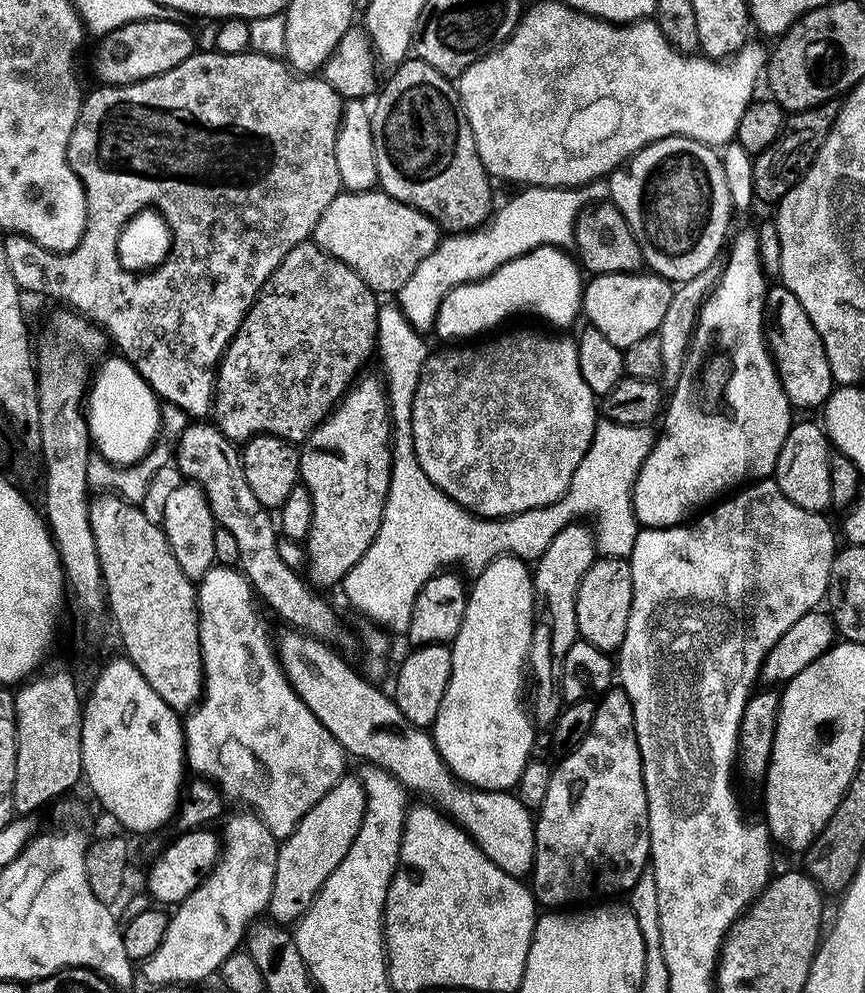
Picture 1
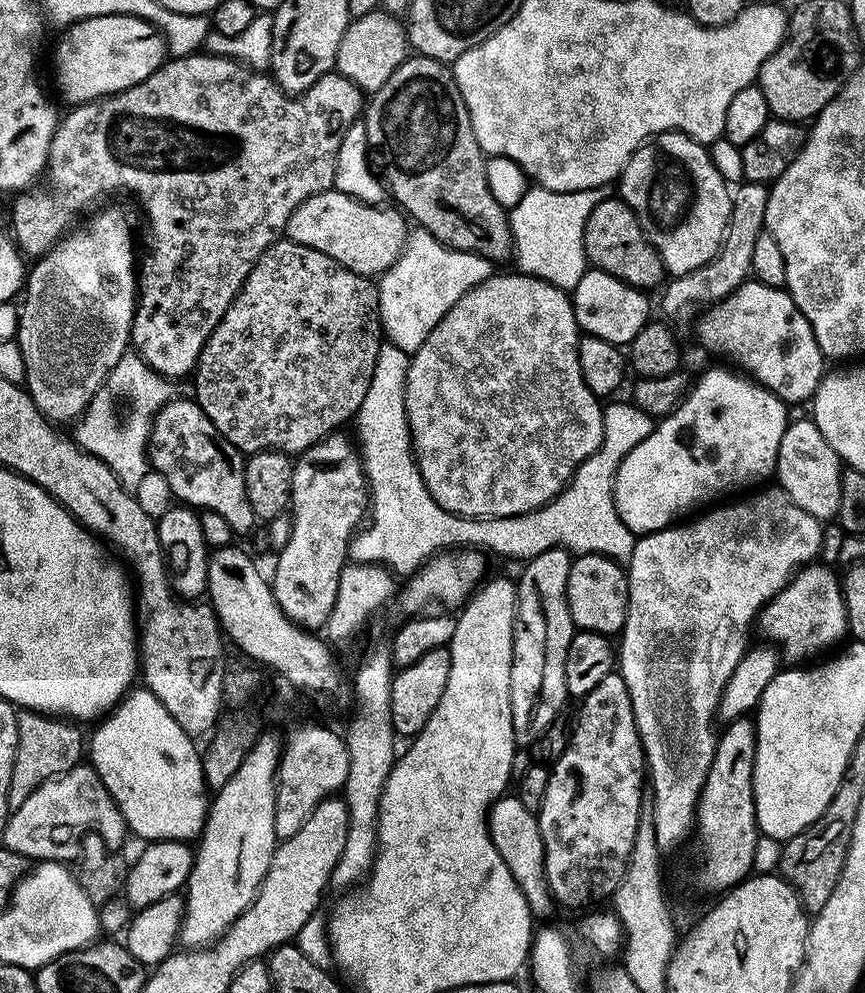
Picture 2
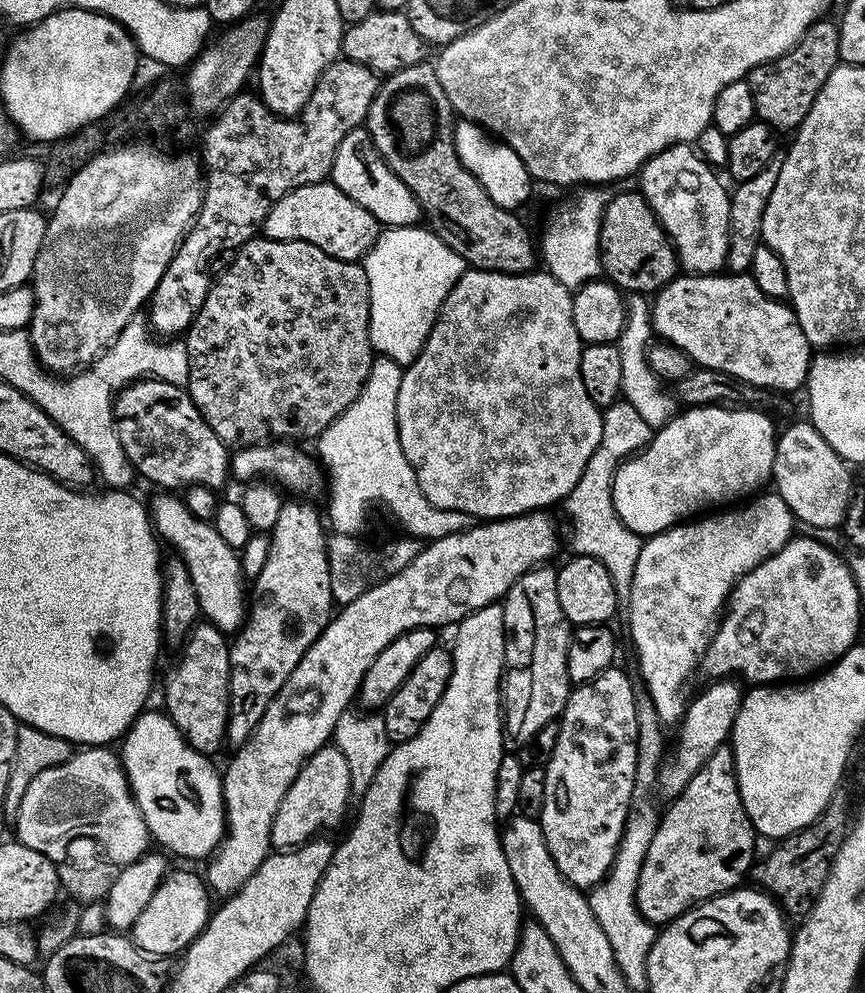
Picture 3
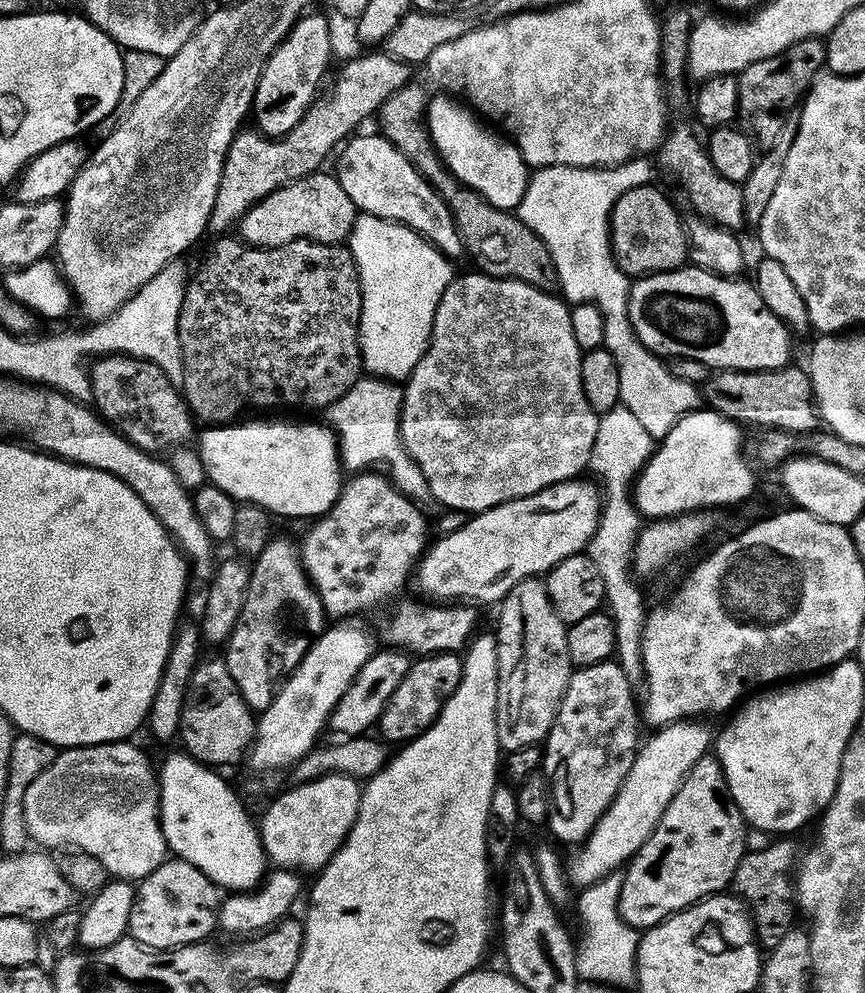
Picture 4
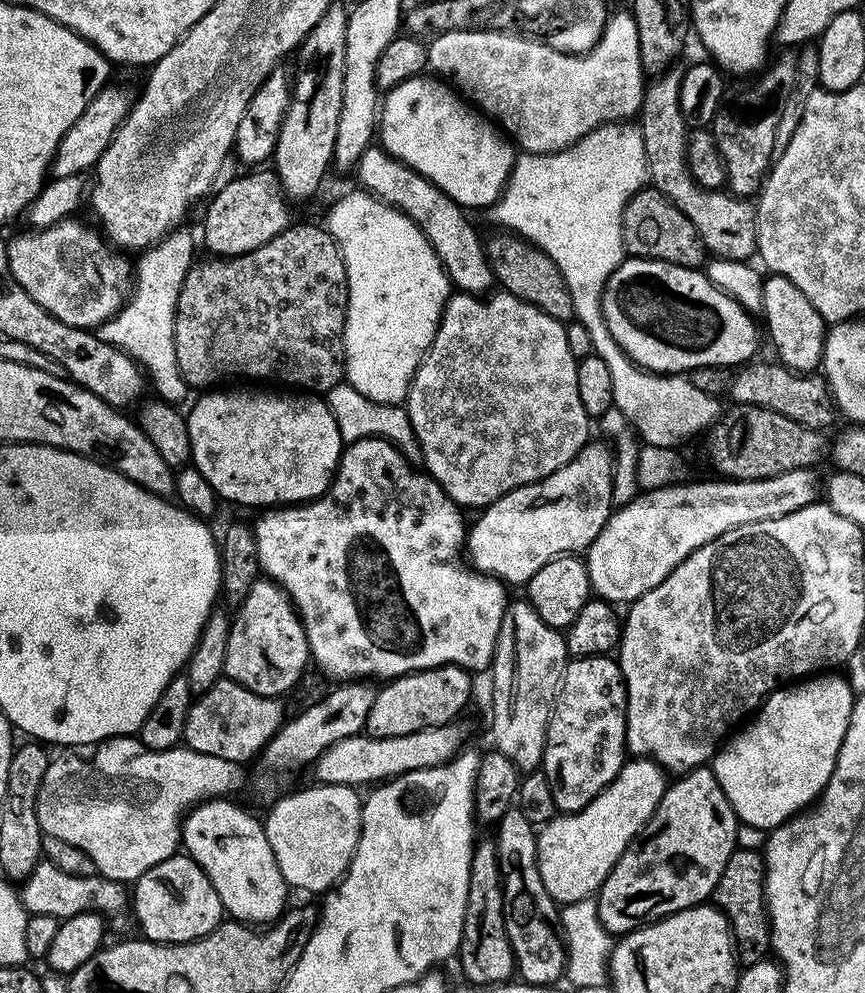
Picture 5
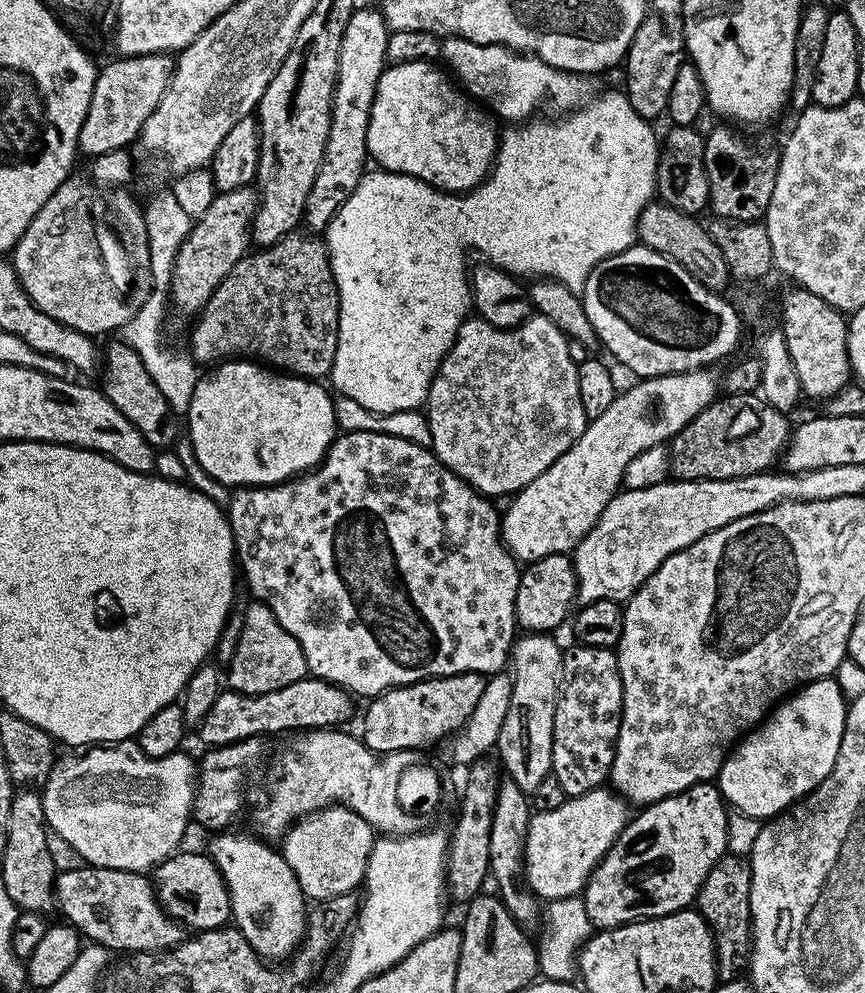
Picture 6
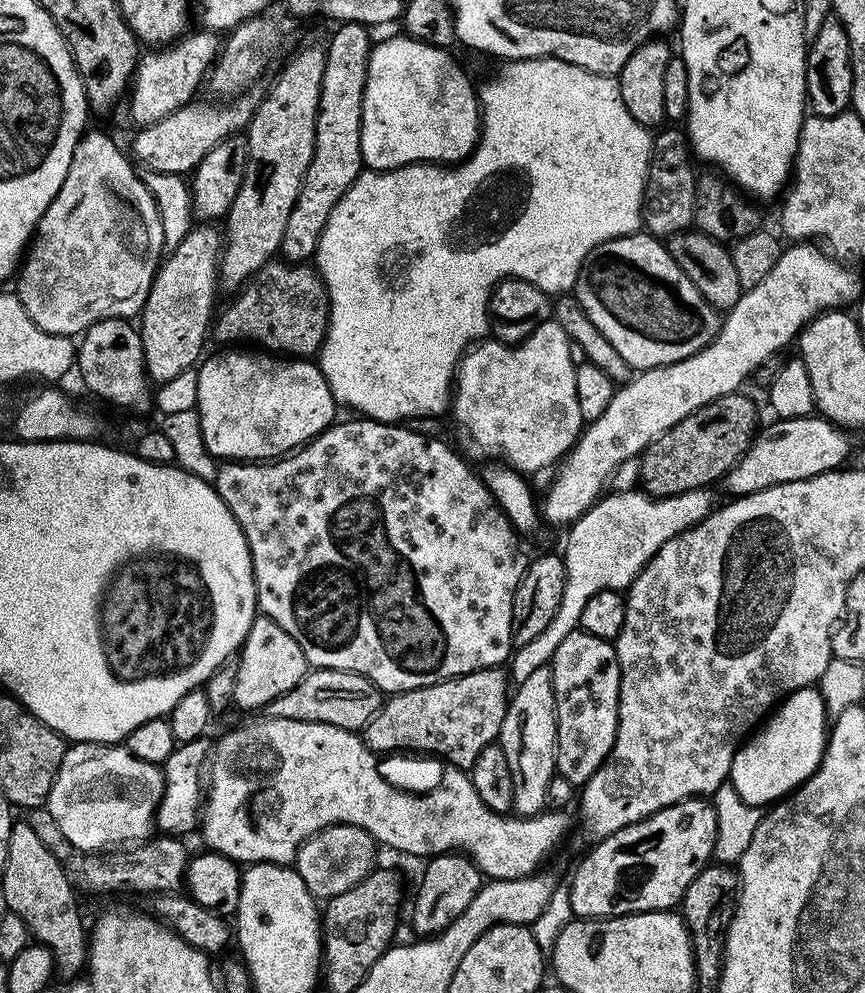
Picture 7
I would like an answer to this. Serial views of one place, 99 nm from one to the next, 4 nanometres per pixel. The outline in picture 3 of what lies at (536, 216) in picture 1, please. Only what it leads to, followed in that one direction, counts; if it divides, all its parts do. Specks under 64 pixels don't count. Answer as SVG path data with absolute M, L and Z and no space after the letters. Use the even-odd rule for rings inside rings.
M588 186L583 190L577 191L580 192L577 194L573 200L568 200L565 204L560 204L556 208L556 213L548 220L548 225L544 228L544 244L542 240L542 260L544 260L548 265L546 265L547 271L551 276L556 279L558 282L562 282L569 290L577 290L583 287L584 284L588 284L592 281L595 281L597 277L601 275L602 269L600 267L600 219L604 217L604 205L606 203L606 195L604 196L605 189L600 186ZM385 227L362 261L370 286L372 351L401 366L413 364L420 357L442 302L466 270L462 257L442 236L422 227Z

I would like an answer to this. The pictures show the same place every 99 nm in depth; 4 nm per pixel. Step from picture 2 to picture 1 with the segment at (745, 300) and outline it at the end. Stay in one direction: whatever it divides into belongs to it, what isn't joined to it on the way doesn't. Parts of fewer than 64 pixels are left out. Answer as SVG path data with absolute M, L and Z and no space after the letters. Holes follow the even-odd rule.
M769 287L766 301L766 339L789 404L796 410L819 409L828 401L834 387L830 362L826 358L822 338L818 330L814 330L814 322L810 322L806 310L802 310L802 302L798 302L798 298L794 298L792 291L786 287Z

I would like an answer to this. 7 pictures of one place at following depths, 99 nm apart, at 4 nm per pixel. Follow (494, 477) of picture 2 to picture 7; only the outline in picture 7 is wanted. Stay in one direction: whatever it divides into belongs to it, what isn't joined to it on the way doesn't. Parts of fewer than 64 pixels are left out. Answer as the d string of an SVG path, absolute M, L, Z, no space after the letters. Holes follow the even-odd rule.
M549 318L518 344L504 344L488 338L469 347L456 366L450 416L456 419L458 427L468 431L478 451L489 452L492 456L500 455L500 460L509 469L521 474L540 472L552 463L555 465L563 461L571 452L586 424L582 410L578 410L578 393L574 386L576 365L570 362L569 355L571 342L556 319Z

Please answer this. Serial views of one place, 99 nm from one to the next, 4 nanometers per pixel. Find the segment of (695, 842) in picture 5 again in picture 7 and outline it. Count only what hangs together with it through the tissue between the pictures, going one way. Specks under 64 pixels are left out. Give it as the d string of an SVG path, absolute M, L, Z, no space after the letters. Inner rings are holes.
M693 798L691 800L679 800L677 804L671 804L668 808L658 810L653 816L647 816L637 824L626 826L614 834L610 834L605 840L593 843L592 849L580 860L580 865L572 872L572 884L567 885L570 894L570 906L573 917L581 920L606 920L610 916L629 916L635 912L667 912L675 909L686 894L686 886L698 878L701 870L708 867L716 851L716 810L707 799Z

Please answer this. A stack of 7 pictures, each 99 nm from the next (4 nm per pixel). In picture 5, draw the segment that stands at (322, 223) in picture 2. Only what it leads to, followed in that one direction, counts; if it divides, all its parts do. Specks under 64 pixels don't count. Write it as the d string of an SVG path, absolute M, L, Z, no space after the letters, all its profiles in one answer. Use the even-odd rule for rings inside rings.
M248 170L245 176L236 176L229 184L219 185L220 193L213 195L207 201L208 209L204 212L204 232L212 236L212 248L217 257L241 256L247 252L253 252L255 248L261 248L270 238L283 232L290 224L288 218L289 201L286 199L275 171L260 172L264 170Z

